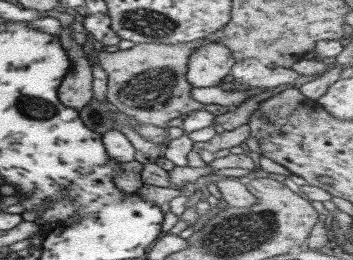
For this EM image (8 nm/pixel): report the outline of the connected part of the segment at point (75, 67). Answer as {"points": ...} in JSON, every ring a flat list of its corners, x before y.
{"points":[[78,22,71,23,66,28,61,28,58,39,65,49,66,55,71,61,69,72,62,78,61,84,57,87,57,98,62,105,71,107,77,111,92,98,90,75,90,64,82,46,70,38,71,31,78,29]]}

